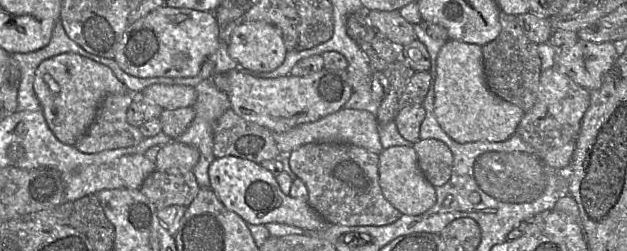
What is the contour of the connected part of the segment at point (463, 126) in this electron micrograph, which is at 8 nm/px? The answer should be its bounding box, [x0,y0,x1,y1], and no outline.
[434,39,524,143]

